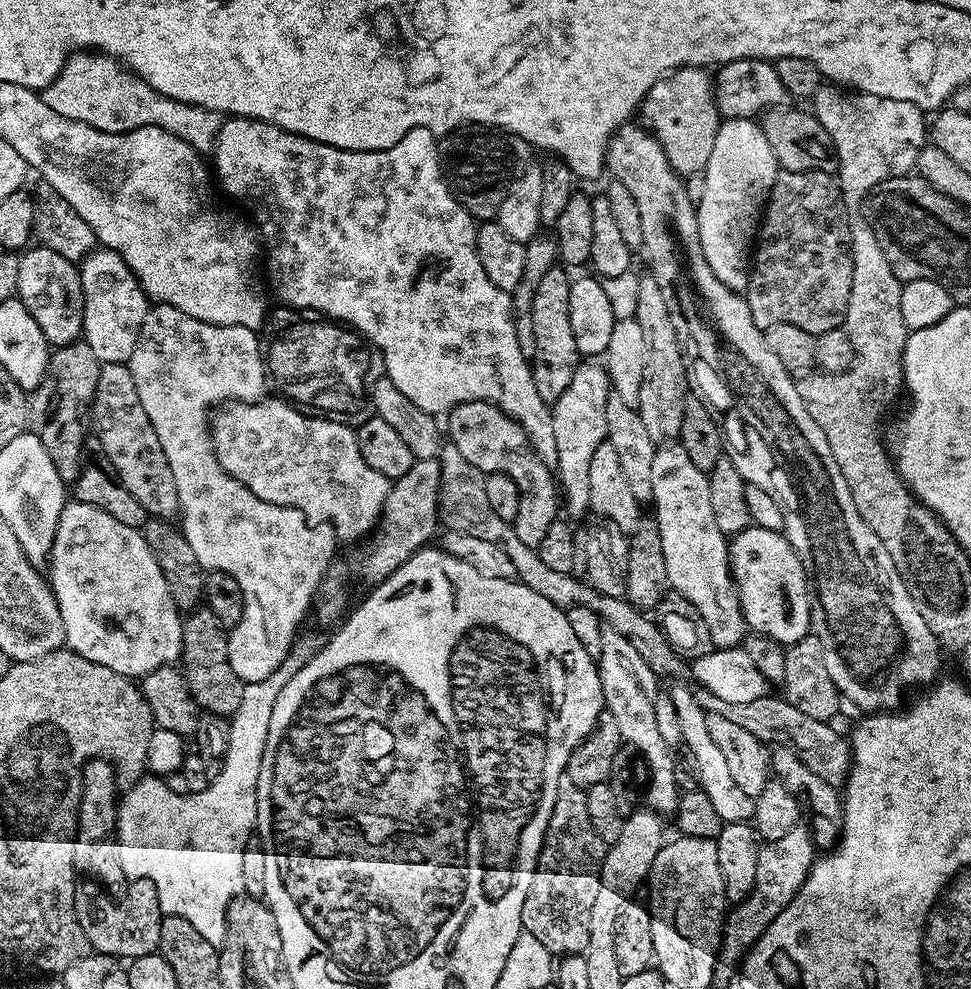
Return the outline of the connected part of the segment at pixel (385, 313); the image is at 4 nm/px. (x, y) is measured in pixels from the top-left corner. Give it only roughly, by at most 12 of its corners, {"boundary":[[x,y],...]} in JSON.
{"boundary":[[234,116],[214,176],[281,305],[371,340],[422,410],[484,400],[549,466],[513,293],[437,137],[388,216],[344,148]]}

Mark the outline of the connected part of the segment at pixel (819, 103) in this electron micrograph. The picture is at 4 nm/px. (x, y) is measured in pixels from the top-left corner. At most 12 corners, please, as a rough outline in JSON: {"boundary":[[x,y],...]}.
{"boundary":[[821,83],[845,205],[909,175],[930,136],[914,102]]}

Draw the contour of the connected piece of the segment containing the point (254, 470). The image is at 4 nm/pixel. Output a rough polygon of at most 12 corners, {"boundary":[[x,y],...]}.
{"boundary":[[284,398],[210,420],[222,470],[262,502],[363,541],[390,481],[356,428]]}

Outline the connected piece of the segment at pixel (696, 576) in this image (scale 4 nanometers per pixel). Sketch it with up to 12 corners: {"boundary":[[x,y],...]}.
{"boundary":[[679,442],[650,473],[668,583],[713,649],[746,635],[709,473]]}

